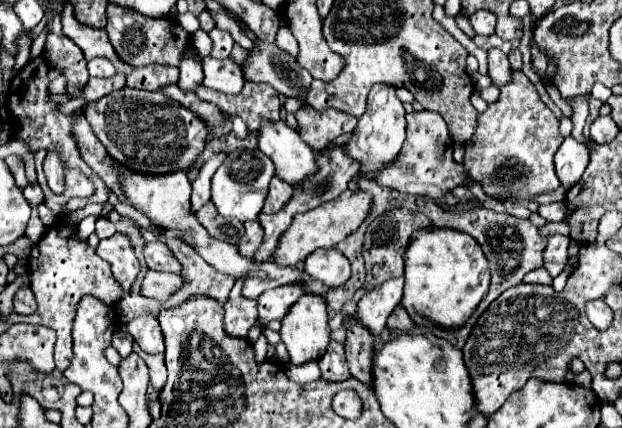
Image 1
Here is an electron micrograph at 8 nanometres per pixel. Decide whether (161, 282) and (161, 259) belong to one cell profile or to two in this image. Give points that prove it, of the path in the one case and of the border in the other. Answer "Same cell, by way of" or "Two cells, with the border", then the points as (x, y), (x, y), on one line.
Two cells, with the border (151, 270), (181, 274)

